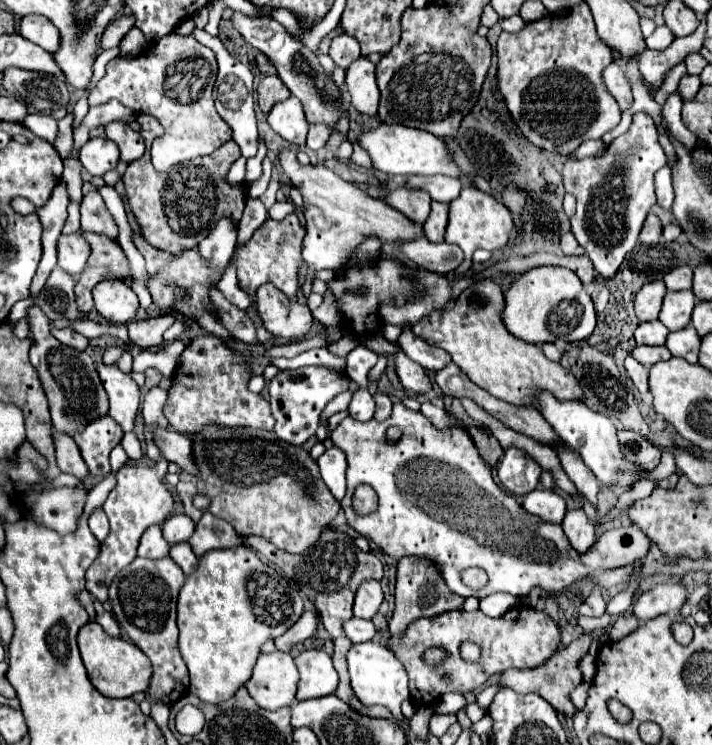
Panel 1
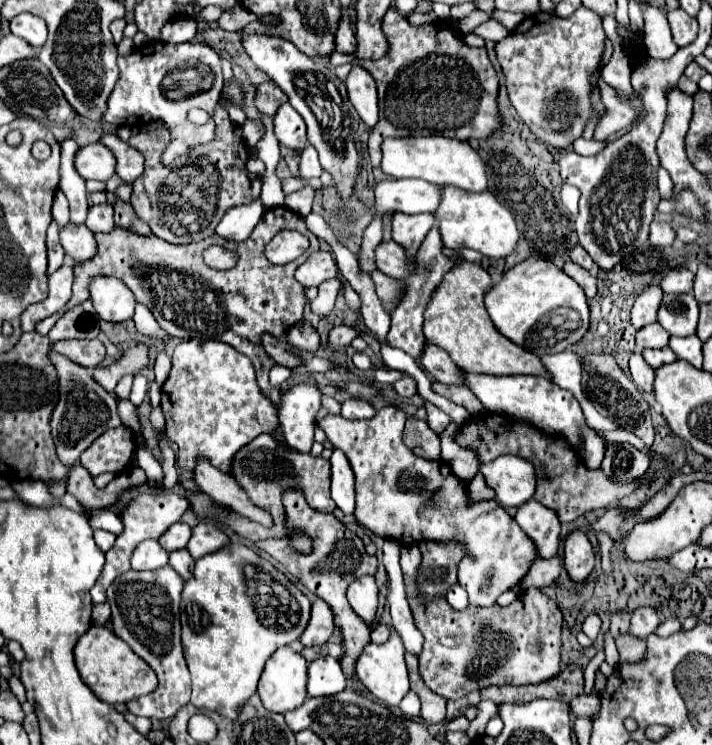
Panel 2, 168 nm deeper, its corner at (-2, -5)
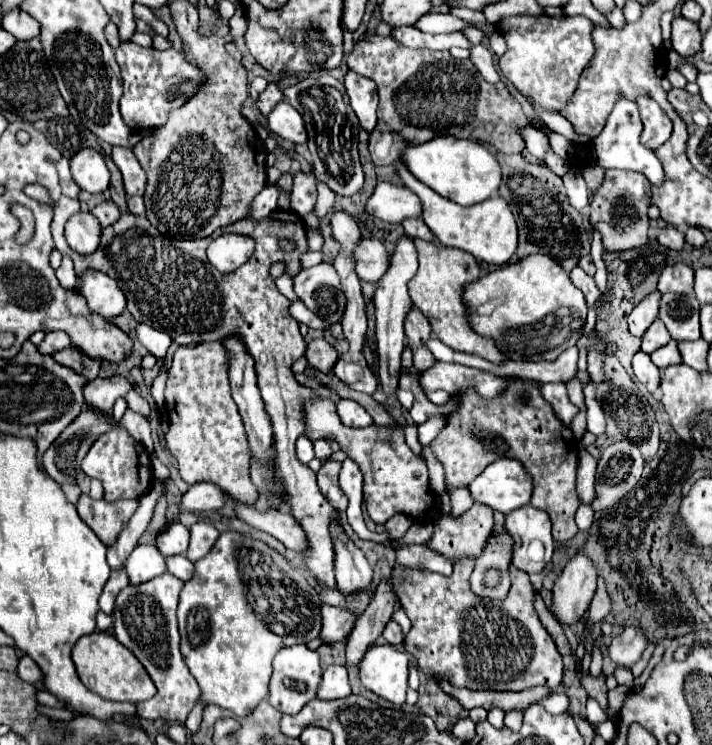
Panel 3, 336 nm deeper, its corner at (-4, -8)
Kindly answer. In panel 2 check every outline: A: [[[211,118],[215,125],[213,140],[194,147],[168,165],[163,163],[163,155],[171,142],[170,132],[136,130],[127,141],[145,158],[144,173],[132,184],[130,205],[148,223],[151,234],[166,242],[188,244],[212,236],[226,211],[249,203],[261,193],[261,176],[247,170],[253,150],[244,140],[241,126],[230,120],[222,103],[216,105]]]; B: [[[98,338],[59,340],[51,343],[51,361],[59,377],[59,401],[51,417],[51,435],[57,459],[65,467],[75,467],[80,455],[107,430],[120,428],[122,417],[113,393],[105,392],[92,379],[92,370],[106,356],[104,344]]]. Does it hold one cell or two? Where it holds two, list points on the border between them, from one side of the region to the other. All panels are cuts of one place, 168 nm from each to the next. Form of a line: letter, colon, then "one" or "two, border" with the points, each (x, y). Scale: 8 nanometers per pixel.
A: one
B: two, border (51, 349), (53, 348), (73, 362), (91, 370)

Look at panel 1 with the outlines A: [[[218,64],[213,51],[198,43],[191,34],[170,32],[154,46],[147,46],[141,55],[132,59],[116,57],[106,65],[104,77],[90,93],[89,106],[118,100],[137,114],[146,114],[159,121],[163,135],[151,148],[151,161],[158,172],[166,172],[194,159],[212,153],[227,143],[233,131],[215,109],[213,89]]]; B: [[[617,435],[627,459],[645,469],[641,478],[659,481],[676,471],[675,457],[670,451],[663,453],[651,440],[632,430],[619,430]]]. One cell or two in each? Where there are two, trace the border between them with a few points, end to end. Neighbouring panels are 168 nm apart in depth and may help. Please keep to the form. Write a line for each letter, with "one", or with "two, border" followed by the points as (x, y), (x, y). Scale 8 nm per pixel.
A: one
B: two, border (662, 452), (659, 462), (651, 470), (644, 470)

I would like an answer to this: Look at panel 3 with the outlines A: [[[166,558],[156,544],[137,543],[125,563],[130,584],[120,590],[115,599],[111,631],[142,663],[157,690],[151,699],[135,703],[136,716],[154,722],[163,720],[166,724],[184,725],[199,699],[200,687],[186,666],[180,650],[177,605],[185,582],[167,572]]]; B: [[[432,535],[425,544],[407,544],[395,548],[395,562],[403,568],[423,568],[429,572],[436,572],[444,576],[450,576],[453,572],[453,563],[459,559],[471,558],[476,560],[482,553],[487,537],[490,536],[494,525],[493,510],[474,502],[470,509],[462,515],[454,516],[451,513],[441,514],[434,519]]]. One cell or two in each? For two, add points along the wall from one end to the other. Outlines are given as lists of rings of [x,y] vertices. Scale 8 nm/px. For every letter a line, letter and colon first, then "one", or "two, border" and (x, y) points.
A: two, border (166, 572), (162, 572), (137, 585), (130, 584)
B: two, border (424, 544), (431, 550), (441, 554), (452, 564)

